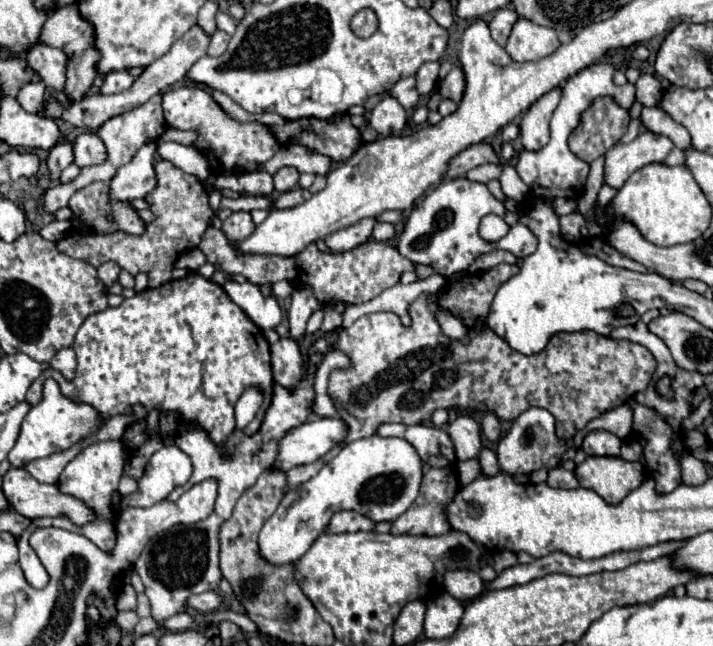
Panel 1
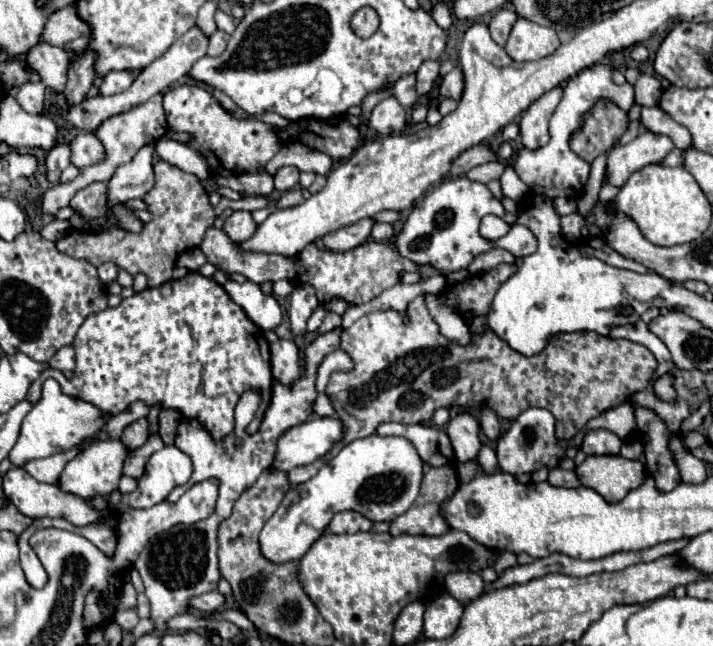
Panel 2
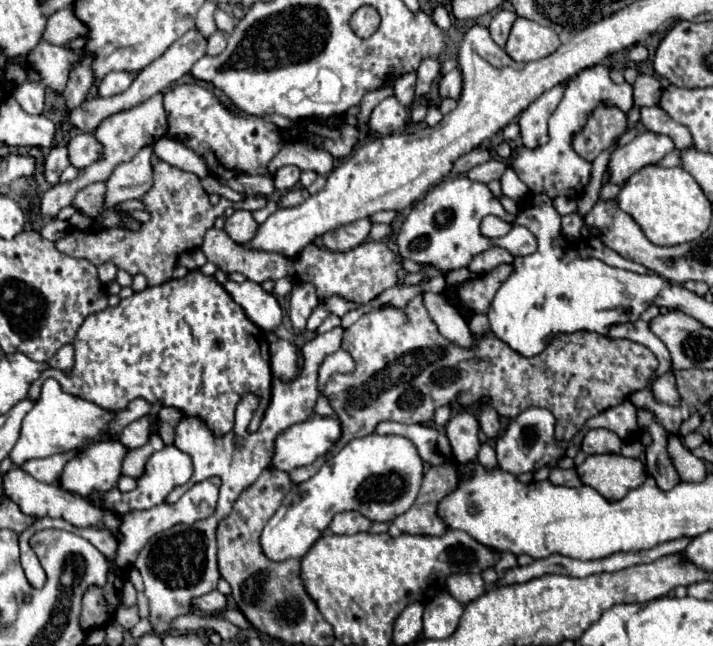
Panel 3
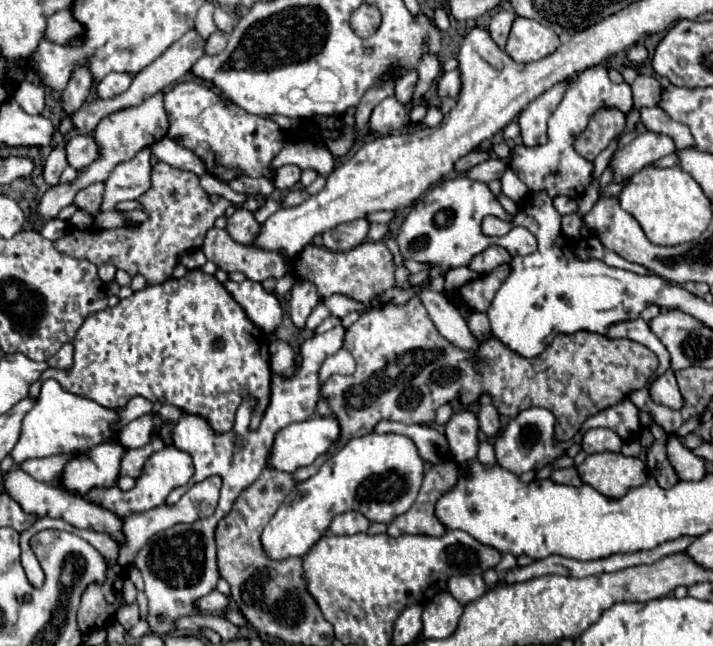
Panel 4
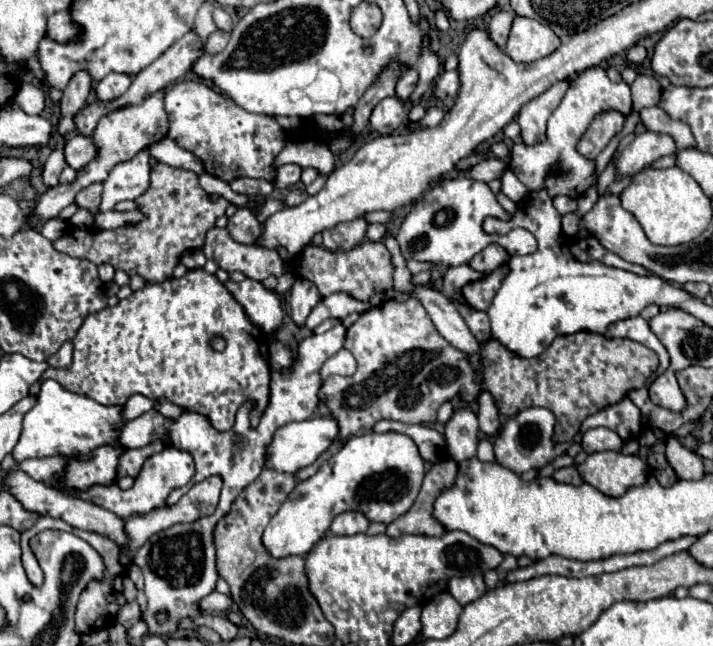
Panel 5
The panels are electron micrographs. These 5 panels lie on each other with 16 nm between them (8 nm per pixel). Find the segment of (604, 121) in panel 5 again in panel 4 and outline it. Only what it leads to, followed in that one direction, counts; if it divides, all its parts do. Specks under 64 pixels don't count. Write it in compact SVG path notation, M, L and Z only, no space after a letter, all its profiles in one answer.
M600 108L588 122L586 130L574 140L574 150L586 158L594 160L608 144L624 132L626 114L616 108Z

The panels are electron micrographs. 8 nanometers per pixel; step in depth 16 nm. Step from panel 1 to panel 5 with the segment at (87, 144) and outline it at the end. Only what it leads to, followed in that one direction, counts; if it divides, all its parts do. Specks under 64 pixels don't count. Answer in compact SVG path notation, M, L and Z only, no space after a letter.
M76 134L76 136L68 138L68 142L64 146L64 152L66 152L68 166L72 166L74 170L80 170L80 168L84 168L86 164L90 164L96 158L98 148L96 148L96 144L94 144L94 140L90 136Z

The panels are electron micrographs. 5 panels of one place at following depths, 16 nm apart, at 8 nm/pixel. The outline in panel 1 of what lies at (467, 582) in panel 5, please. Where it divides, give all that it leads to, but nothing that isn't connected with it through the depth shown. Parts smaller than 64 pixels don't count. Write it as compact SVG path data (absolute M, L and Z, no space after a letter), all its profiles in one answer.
M458 568L458 570L448 570L444 574L444 588L450 596L464 602L464 600L480 596L484 590L484 582L476 572Z

